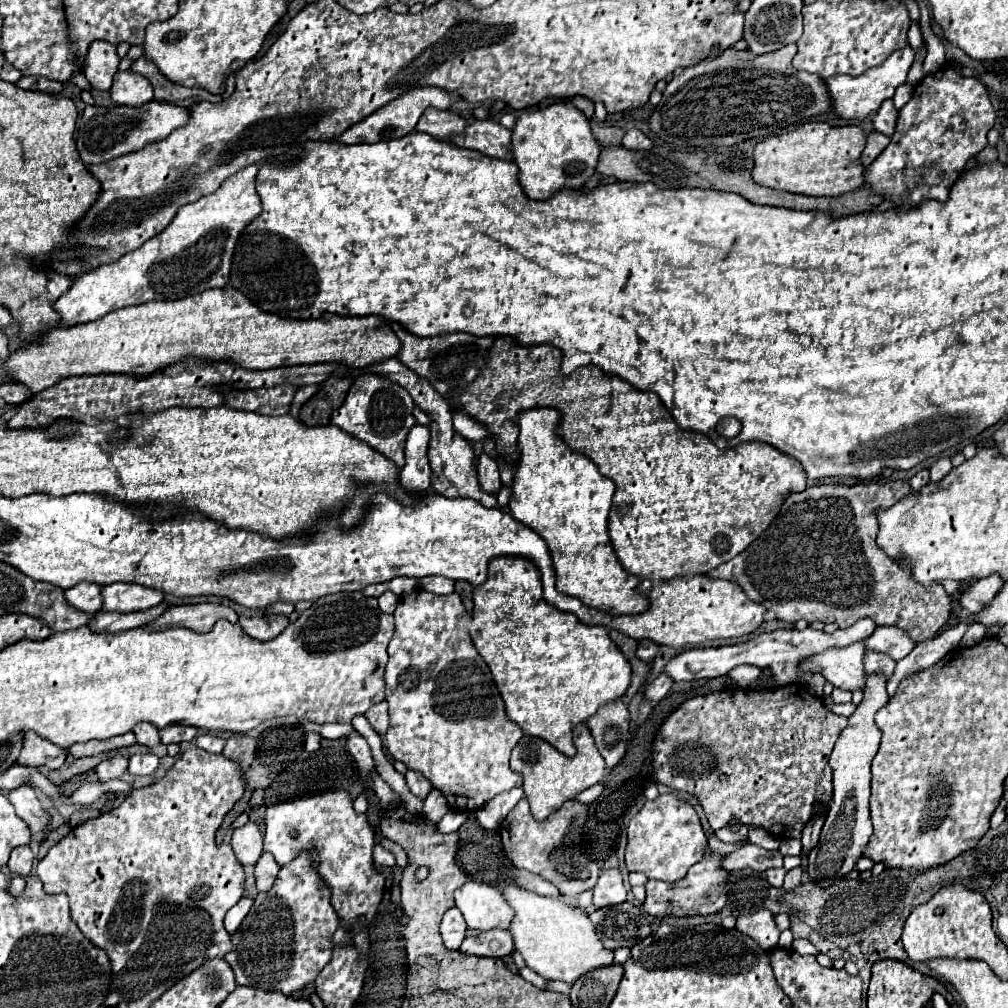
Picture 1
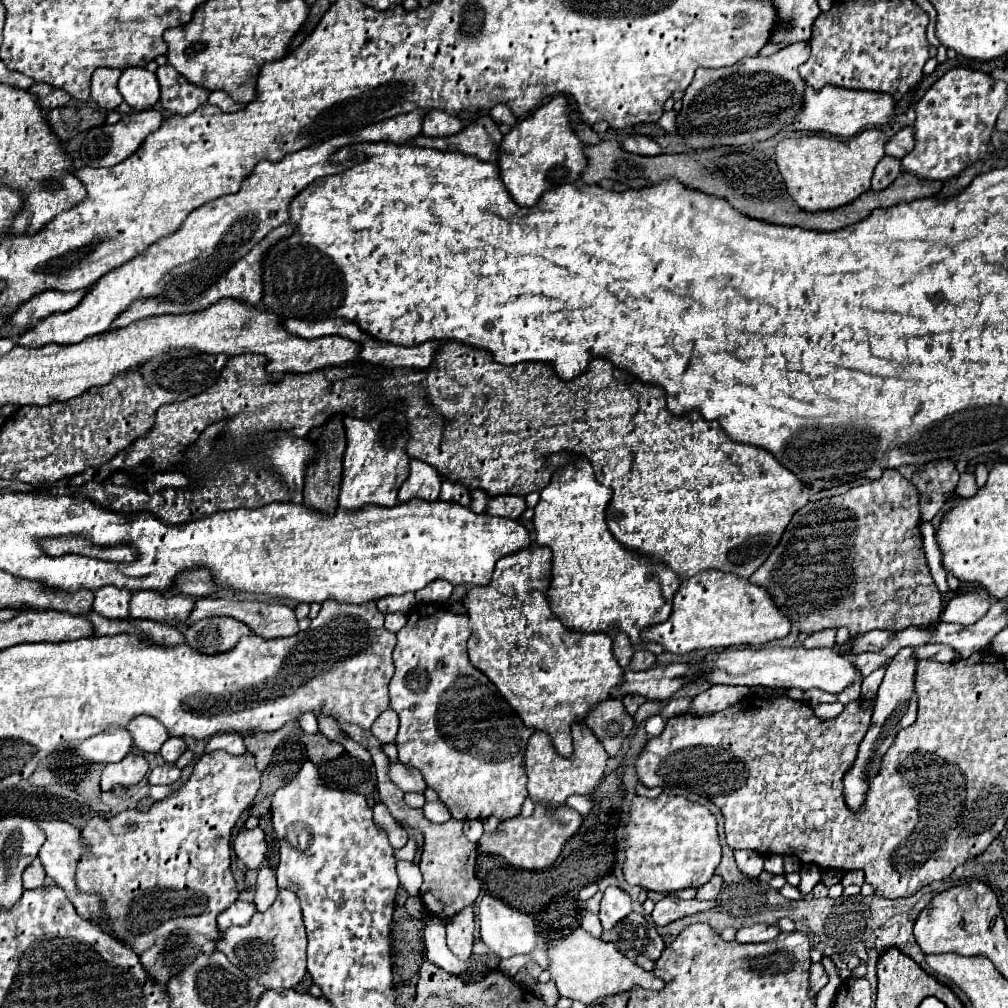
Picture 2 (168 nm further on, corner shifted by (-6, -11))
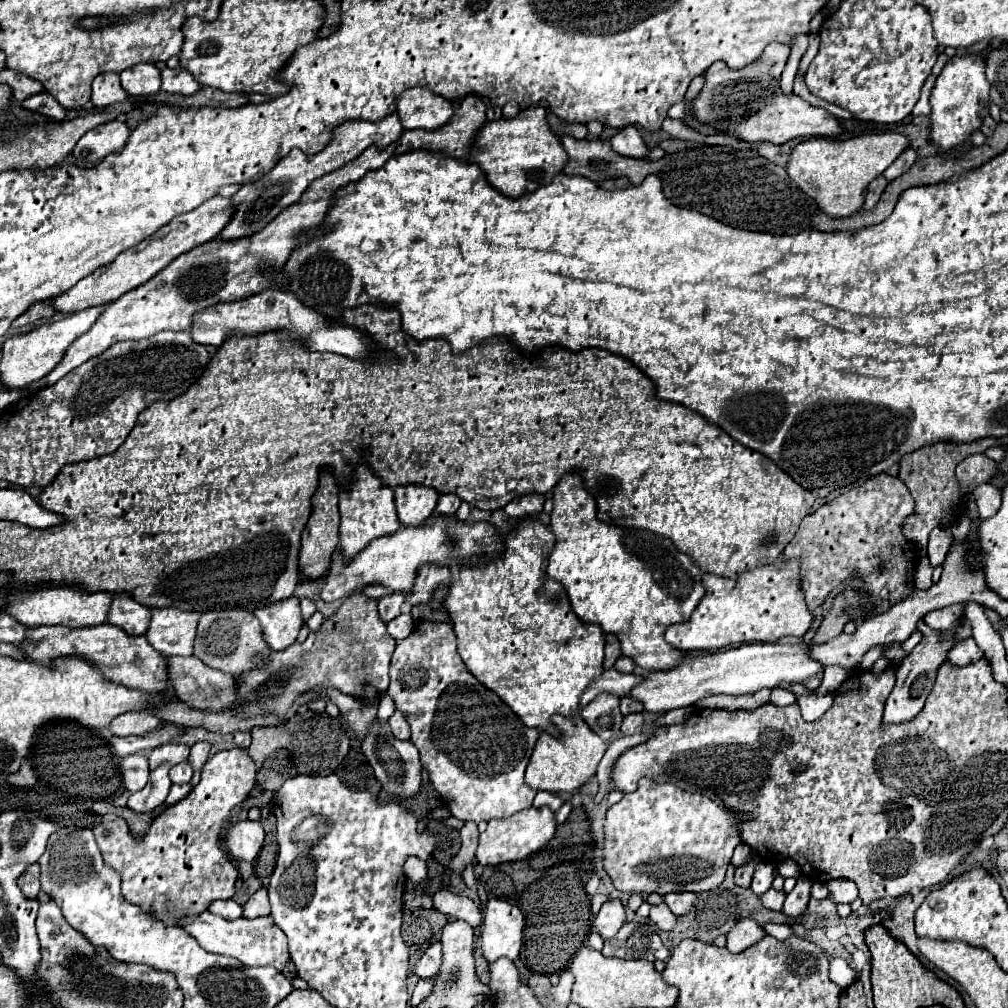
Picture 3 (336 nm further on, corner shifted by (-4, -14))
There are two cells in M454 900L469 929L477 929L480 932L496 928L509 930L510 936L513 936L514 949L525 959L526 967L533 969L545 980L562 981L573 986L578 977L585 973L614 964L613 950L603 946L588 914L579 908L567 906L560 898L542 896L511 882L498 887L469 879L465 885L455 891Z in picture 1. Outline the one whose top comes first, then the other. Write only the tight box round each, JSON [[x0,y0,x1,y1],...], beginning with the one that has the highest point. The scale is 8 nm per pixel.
[[454,879,514,932],[499,882,614,986]]

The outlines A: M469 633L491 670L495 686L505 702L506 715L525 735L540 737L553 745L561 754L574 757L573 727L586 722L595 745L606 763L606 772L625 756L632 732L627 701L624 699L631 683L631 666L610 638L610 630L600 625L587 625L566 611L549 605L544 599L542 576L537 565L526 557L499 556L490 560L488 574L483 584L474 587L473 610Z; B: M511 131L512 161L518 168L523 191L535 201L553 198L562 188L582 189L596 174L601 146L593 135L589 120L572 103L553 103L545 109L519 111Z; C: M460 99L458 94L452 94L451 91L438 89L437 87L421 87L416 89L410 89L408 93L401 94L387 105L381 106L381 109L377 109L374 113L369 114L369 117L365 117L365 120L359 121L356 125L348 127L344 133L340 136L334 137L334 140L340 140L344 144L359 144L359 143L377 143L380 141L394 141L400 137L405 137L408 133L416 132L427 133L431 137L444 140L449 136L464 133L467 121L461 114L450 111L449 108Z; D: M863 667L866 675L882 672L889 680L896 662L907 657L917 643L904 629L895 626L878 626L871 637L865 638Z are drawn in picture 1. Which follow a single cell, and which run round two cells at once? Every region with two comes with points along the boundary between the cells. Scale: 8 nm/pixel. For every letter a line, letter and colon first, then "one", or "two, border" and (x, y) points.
A: two, border (623, 699), (616, 698), (603, 704), (586, 722)
B: one
C: two, border (448, 109), (429, 106), (416, 122), (416, 129)
D: two, border (865, 649), (868, 647), (888, 654), (895, 662)

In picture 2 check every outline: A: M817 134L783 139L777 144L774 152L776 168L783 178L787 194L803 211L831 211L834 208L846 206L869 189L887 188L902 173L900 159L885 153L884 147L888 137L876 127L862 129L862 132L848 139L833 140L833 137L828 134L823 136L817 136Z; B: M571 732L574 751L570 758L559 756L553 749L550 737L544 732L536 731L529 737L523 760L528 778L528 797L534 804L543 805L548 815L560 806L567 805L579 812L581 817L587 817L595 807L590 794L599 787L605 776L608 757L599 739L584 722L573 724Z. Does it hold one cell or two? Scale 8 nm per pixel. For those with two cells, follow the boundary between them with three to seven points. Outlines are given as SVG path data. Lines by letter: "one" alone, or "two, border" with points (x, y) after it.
A: two, border (885, 154), (874, 168), (870, 183), (871, 188)
B: two, border (589, 795), (571, 795), (565, 801), (566, 804)

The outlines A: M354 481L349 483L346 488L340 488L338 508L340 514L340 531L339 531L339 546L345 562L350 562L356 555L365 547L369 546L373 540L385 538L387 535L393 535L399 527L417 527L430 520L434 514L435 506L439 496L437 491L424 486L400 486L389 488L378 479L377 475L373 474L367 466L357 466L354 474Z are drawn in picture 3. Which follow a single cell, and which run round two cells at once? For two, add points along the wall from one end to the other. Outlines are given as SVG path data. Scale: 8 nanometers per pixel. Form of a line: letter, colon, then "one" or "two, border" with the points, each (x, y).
A: two, border (394, 488), (393, 500), (395, 511), (402, 525)

